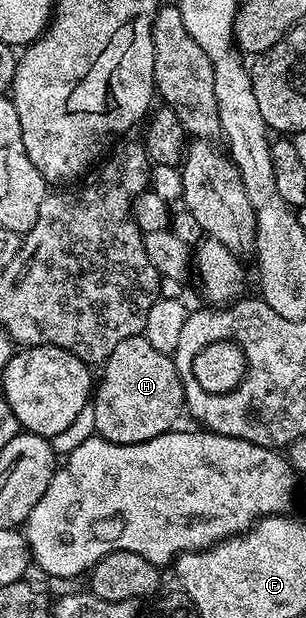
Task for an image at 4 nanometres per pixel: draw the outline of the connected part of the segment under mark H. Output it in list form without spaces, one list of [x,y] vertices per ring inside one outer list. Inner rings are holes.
[[[142,335],[122,339],[104,362],[90,408],[94,411],[96,433],[110,443],[133,445],[173,432],[180,412],[185,412],[184,388],[175,360],[157,351]]]

